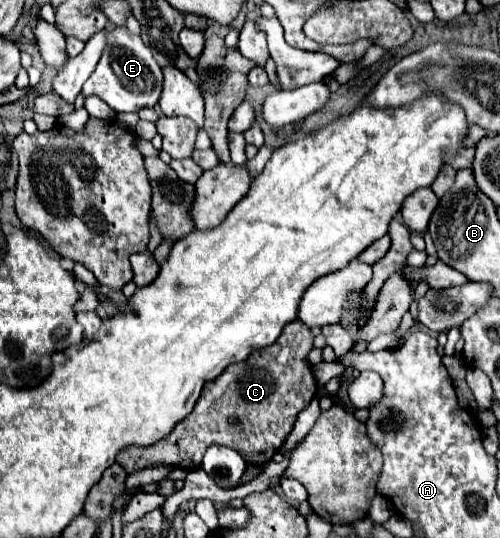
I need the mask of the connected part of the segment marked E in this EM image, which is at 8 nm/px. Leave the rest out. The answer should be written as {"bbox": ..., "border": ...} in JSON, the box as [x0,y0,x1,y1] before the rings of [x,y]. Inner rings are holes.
{"bbox":[83,26,163,112],"border":[[[117,26],[109,30],[107,48],[103,50],[103,56],[95,72],[83,84],[83,94],[99,96],[115,112],[139,112],[139,108],[145,106],[153,108],[157,104],[161,88],[163,88],[163,70],[151,56],[151,50],[143,44],[139,36],[131,34],[127,26]]]}

